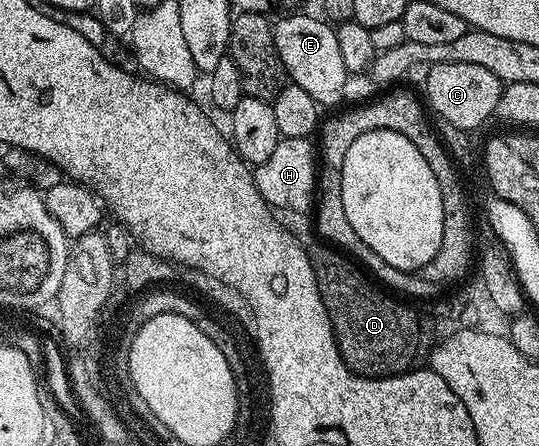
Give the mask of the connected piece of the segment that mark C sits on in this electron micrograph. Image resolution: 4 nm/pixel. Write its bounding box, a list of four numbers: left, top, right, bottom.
[425,62,504,130]

